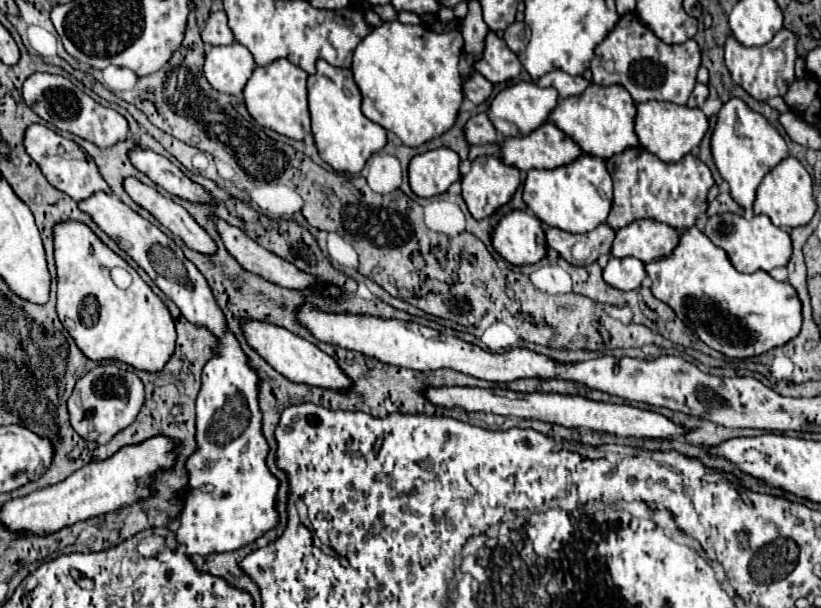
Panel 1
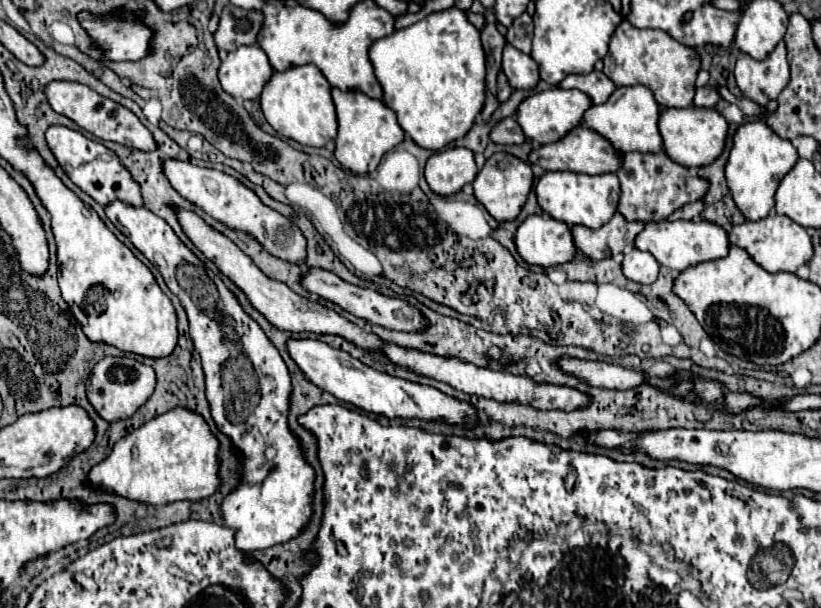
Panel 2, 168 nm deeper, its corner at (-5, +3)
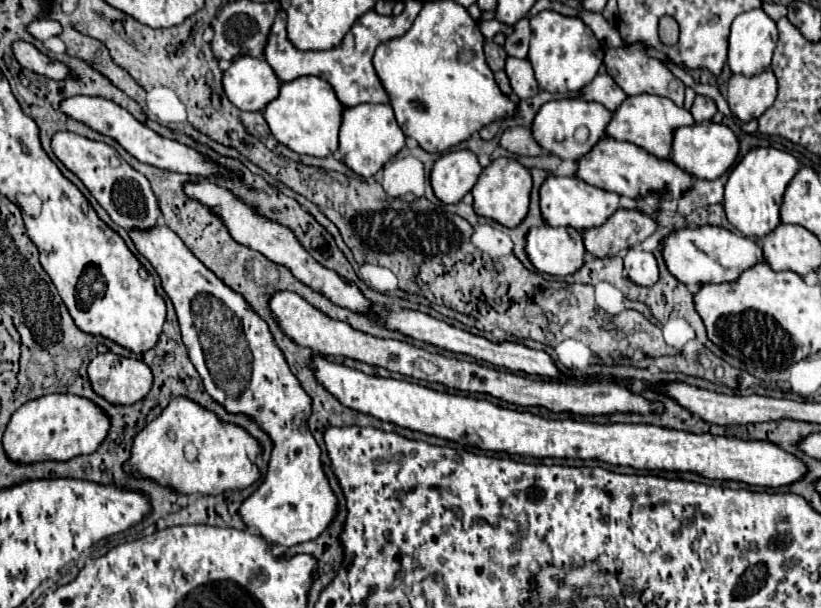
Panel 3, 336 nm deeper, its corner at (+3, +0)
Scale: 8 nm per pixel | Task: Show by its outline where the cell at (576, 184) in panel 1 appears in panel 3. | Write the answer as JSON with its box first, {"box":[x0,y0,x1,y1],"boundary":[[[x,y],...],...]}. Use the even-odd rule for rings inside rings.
{"box":[541,176,619,230],"boundary":[[[549,176],[541,190],[541,214],[549,226],[571,226],[575,230],[589,230],[607,222],[609,216],[619,208],[619,194],[601,190],[583,182],[581,178],[565,178],[565,176]]]}

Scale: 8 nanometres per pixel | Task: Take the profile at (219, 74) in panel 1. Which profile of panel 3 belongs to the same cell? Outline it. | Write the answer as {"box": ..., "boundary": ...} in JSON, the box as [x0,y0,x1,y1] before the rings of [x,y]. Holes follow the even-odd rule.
{"box":[223,58,281,112],"boundary":[[[237,58],[223,72],[223,88],[239,110],[255,112],[279,96],[281,80],[265,58]]]}

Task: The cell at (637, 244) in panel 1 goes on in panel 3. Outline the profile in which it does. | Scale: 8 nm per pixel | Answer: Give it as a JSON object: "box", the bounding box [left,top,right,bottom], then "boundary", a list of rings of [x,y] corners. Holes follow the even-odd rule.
{"box":[663,226,763,288],"boundary":[[[701,226],[701,228],[683,228],[671,234],[663,246],[663,258],[667,268],[683,284],[697,288],[703,284],[723,284],[735,282],[745,270],[755,264],[763,264],[763,250],[755,240],[737,236],[719,226]]]}

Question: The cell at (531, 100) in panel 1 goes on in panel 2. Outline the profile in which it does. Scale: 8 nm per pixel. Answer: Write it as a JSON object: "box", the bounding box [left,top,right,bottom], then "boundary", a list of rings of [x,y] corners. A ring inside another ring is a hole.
{"box":[517,87,591,145],"boundary":[[[553,87],[553,89],[545,89],[541,93],[535,93],[523,99],[517,105],[517,123],[523,129],[525,137],[531,139],[535,145],[553,143],[555,139],[561,139],[567,131],[571,131],[571,127],[581,125],[581,115],[589,105],[591,105],[591,99],[587,99],[585,93],[577,89]]]}

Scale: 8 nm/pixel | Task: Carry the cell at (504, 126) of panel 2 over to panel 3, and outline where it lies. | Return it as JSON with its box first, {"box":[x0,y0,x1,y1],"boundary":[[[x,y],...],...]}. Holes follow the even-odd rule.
{"box":[499,126,543,156],"boundary":[[[521,126],[505,130],[499,144],[511,154],[519,154],[519,156],[541,156],[543,154],[543,148],[535,142],[533,132]]]}

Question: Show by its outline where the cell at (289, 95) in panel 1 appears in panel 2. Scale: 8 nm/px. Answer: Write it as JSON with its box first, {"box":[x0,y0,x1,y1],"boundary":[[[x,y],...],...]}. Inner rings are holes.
{"box":[261,65,337,147],"boundary":[[[297,65],[281,73],[275,71],[261,91],[261,111],[279,135],[285,135],[301,145],[325,147],[337,135],[337,117],[329,89],[331,85],[315,65]]]}

